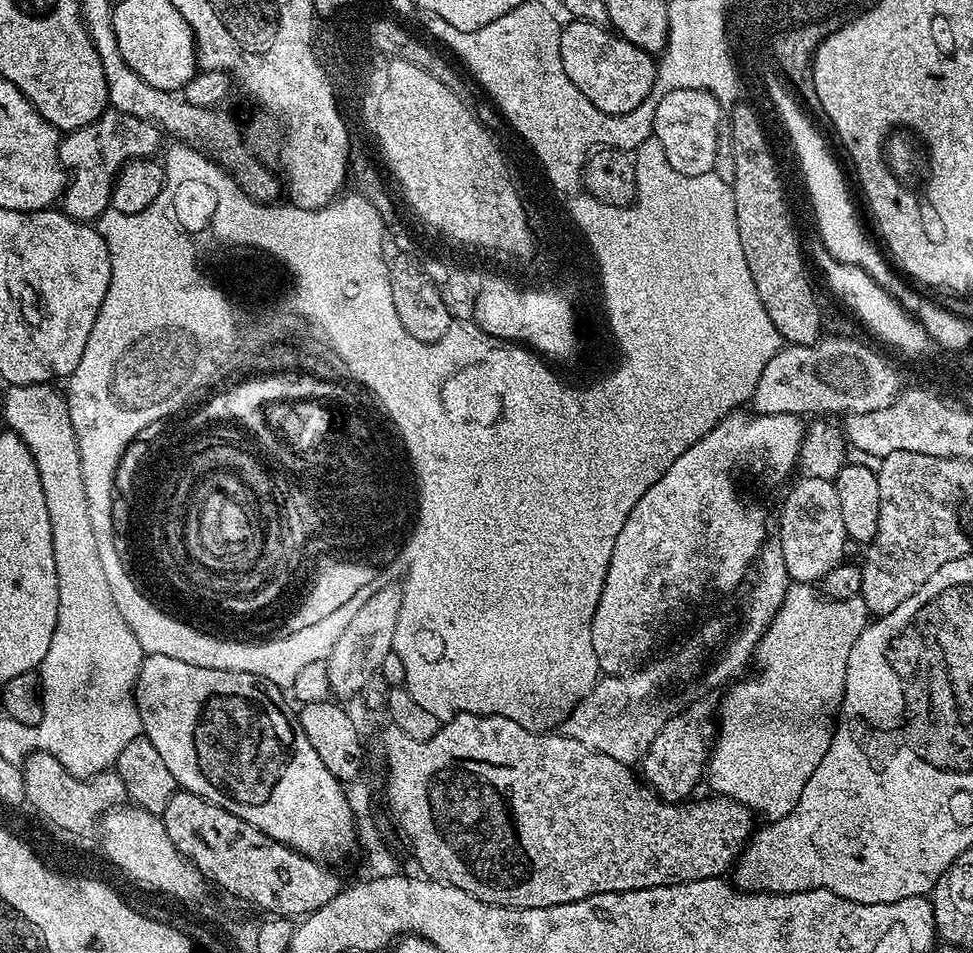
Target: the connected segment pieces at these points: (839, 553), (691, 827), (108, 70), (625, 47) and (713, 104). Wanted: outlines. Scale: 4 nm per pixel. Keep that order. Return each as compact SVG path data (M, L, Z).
M800 478L788 492L780 508L778 523L782 534L783 557L789 578L798 584L815 585L834 566L845 563L844 547L850 544L846 525L842 522L842 508L838 506L835 483L822 478Z
M460 712L451 720L443 721L438 734L434 734L434 738L429 740L415 740L402 734L402 730L391 726L385 728L384 764L388 767L388 808L396 815L396 824L404 831L404 836L412 847L412 856L421 868L419 871L429 880L466 890L466 894L478 898L484 904L497 904L500 908L545 908L578 902L599 892L625 892L667 884L685 884L691 880L720 878L725 875L727 868L729 871L730 866L735 865L754 831L752 809L728 796L712 794L709 795L709 800L693 799L691 802L669 804L661 800L637 773L635 776L629 765L615 761L598 750L592 750L589 746L576 742L574 738L553 734L551 731L531 732L518 726L518 722L510 718Z
M115 34L104 44L100 44L100 36L96 36L92 41L98 50L99 58L102 59L109 105L115 111L150 121L163 133L167 135L170 133L179 141L197 144L205 149L212 148L208 150L211 150L223 167L231 171L241 191L252 199L260 203L275 203L281 197L279 194L280 192L282 194L282 182L279 175L269 165L257 159L245 140L242 128L239 128L237 122L224 111L224 108L194 106L177 93L150 86L126 64Z
M585 20L565 23L560 29L560 53L566 78L570 78L600 112L615 116L626 114L634 110L654 86L657 61L653 53L634 46L607 27Z
M674 90L658 102L652 131L666 150L666 160L678 174L697 176L713 171L718 150L722 105L706 90Z

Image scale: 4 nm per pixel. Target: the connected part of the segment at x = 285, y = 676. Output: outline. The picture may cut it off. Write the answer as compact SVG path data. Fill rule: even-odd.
M338 609L334 614L327 615L326 618L319 619L314 626L303 627L296 634L290 634L288 637L282 637L278 642L269 642L264 644L262 648L244 647L246 652L228 652L228 646L239 646L238 644L225 644L224 650L212 656L212 664L208 667L210 670L234 670L242 674L254 674L259 680L266 680L270 684L275 684L277 688L287 689L293 682L294 678L298 678L298 674L305 666L310 666L310 662L318 662L319 660L327 661L331 656L334 646L338 642L338 638L343 634L346 627L345 609Z

